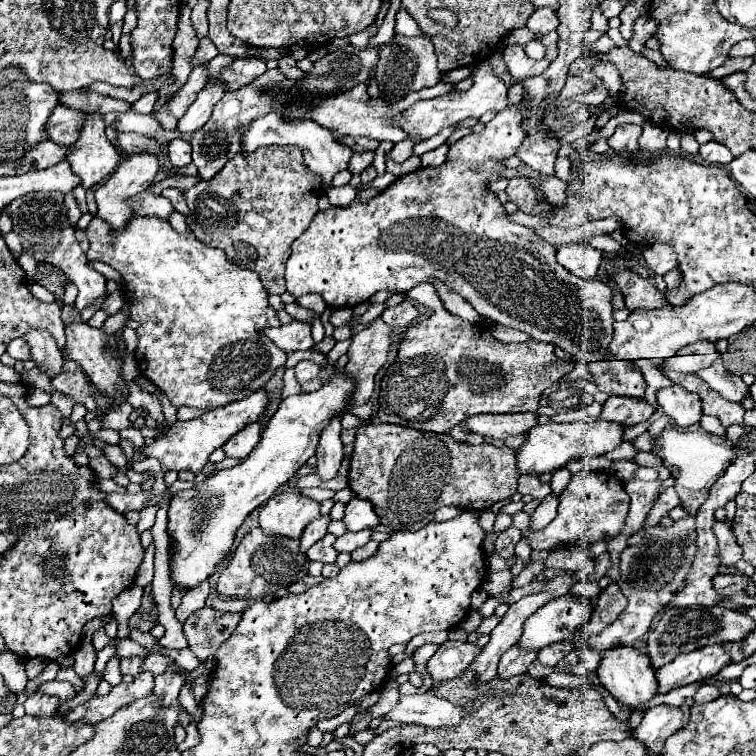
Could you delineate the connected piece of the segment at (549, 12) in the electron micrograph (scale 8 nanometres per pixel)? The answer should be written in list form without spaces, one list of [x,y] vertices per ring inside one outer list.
[[[536,8],[534,14],[528,18],[526,28],[532,30],[536,34],[536,38],[540,40],[544,34],[548,34],[548,32],[552,32],[552,30],[558,28],[556,12],[552,8]]]

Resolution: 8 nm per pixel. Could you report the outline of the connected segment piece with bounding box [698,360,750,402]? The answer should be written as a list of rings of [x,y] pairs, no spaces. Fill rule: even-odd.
[[[716,360],[710,368],[700,370],[698,378],[702,378],[714,392],[718,392],[722,398],[726,398],[730,402],[732,400],[740,402],[740,400],[744,400],[744,398],[750,396],[748,384],[744,384],[740,380],[740,376],[734,376],[728,370],[724,370],[722,360]]]

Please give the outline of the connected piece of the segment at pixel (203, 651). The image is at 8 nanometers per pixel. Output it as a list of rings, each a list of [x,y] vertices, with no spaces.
[[[210,606],[196,610],[184,622],[184,636],[188,640],[188,648],[196,654],[200,662],[214,658],[216,650],[236,630],[240,618],[242,614],[238,612],[220,612]]]

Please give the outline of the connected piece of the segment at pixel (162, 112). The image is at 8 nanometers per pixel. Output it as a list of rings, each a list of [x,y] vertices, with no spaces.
[[[170,94],[170,96],[166,96],[166,102],[160,106],[160,110],[154,114],[156,118],[158,118],[158,122],[164,126],[164,128],[168,128],[168,130],[172,130],[172,128],[176,128],[176,118],[174,116],[170,116],[168,114],[168,110],[166,110],[166,106],[168,106],[168,102],[170,102],[170,98],[172,98],[174,94]]]

